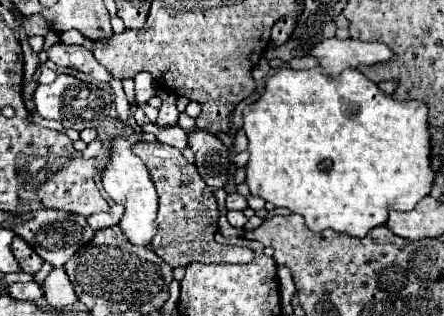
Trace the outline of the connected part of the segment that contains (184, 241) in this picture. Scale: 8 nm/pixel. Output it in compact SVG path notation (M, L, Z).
M158 141L136 143L132 151L148 167L152 183L158 191L158 233L154 235L150 249L158 253L172 269L186 267L190 263L250 263L254 259L254 251L250 249L220 245L214 241L218 227L216 197L200 179L194 163L186 161L178 149Z

